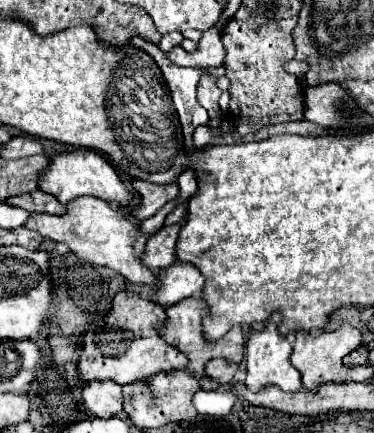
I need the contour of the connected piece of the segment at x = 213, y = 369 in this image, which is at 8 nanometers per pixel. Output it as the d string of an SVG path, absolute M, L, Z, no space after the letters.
M216 358L216 360L208 360L204 370L206 370L206 374L208 374L210 378L214 378L214 380L218 380L218 382L232 382L232 378L234 378L234 374L236 374L236 370L238 370L238 364Z

